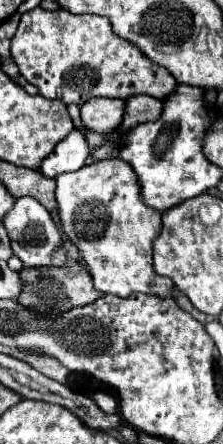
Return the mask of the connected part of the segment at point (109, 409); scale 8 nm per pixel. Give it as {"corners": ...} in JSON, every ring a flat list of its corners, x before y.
{"corners":[[93,393,93,401,105,411,105,413,119,413,119,407,117,407,117,401,111,397,111,395,107,395,107,393]]}

